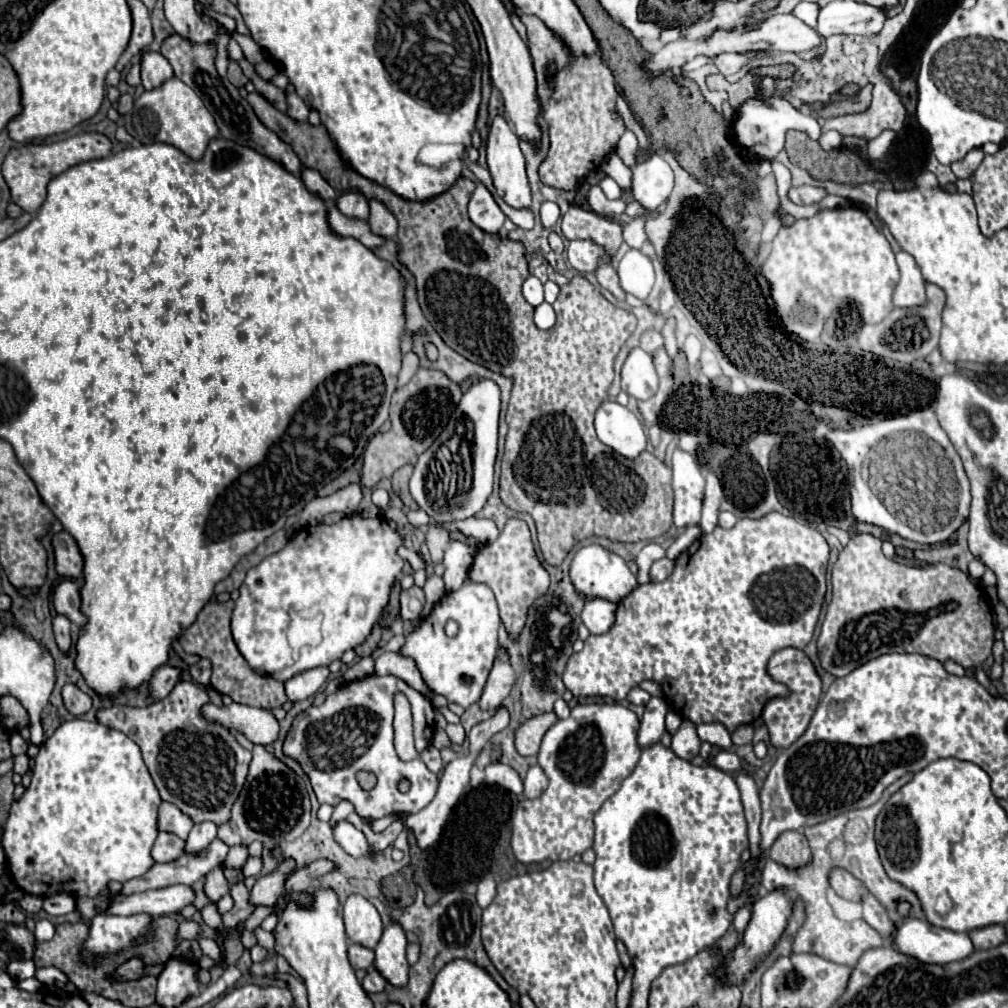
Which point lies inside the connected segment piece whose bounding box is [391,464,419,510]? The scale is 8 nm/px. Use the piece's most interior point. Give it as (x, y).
(400, 479)

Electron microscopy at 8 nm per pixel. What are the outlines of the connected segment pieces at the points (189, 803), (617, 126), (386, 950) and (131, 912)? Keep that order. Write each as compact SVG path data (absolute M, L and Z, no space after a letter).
M179 682L173 692L147 706L111 706L97 714L103 726L127 734L143 752L143 760L163 800L173 802L195 822L227 822L231 806L237 800L251 762L251 752L219 722L209 722L201 708L209 702L205 688L195 682Z
M521 14L519 18L527 28L529 52L537 72L541 116L549 122L551 150L539 168L539 176L549 186L573 190L581 178L585 178L615 150L621 134L625 132L621 118L613 114L617 98L613 72L599 56L571 58L563 42L539 18L527 14Z
M389 922L383 930L383 936L375 948L375 968L387 978L387 982L395 986L403 986L407 982L407 936L399 922Z
M167 886L161 890L147 890L143 894L117 894L103 914L135 916L135 914L175 914L193 902L193 890L189 886Z

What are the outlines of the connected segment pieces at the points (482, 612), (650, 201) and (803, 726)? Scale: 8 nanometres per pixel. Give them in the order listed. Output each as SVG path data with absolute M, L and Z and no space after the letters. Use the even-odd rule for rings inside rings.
M465 584L441 600L441 604L421 622L417 630L407 636L407 642L401 654L411 656L417 662L417 668L425 684L435 692L445 696L449 702L457 702L463 708L475 704L481 698L487 676L493 668L497 656L497 632L501 620L497 610L497 600L485 584ZM455 620L459 624L459 634L449 638L445 634L445 622Z
M649 158L633 168L633 196L649 210L669 198L673 190L673 170L663 158Z
M783 648L779 652L775 652L767 664L767 672L775 682L785 684L791 690L793 698L773 698L767 702L761 718L765 722L765 726L769 728L769 736L771 736L771 744L775 748L787 748L791 746L809 726L815 708L821 700L823 694L823 682L821 676L815 668L815 664L809 660L809 656L803 650L797 648Z

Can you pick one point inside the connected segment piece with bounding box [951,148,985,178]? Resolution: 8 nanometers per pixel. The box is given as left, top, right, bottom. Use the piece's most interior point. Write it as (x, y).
(964, 168)

